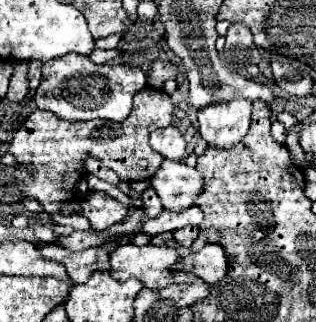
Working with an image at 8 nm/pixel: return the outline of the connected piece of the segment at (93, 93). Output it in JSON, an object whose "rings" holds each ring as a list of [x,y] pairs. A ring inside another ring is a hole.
{"rings":[[[68,53],[60,59],[50,59],[44,63],[42,81],[34,99],[38,109],[52,111],[64,121],[122,121],[132,109],[132,97],[144,87],[146,75],[136,65],[96,65],[88,57]]]}

